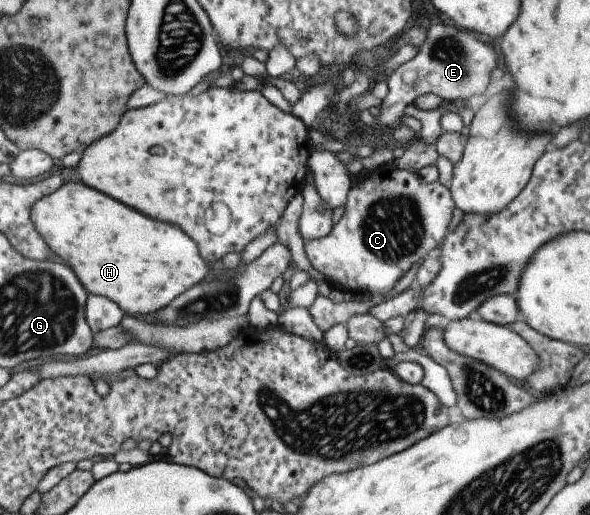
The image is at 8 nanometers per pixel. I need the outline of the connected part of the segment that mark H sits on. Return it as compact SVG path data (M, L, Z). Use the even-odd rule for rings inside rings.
M80 181L62 183L51 194L33 202L29 208L29 218L45 246L53 252L53 258L63 260L62 263L73 271L75 278L79 278L85 292L109 298L125 315L150 317L188 288L213 276L217 271L217 268L208 269L205 266L197 246L184 232L181 232L181 228L157 222L149 216L143 216L141 212L135 212L133 208L125 208L125 204L105 196ZM109 236L117 236L117 240L109 244L107 240Z

